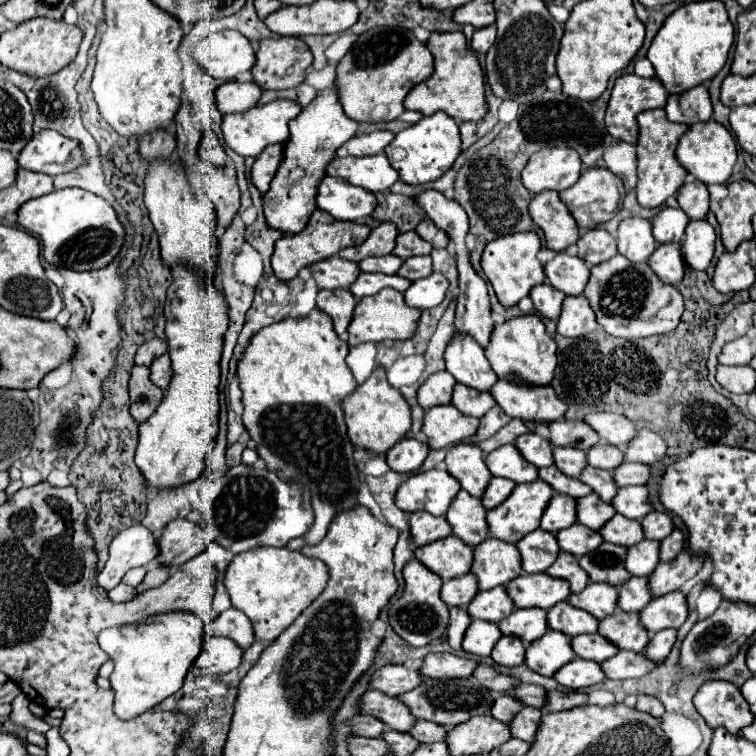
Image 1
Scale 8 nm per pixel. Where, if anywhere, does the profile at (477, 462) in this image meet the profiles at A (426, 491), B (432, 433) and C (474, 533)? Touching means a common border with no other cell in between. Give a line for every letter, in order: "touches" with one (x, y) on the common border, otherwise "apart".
A: touches (452, 476)
B: touches (457, 443)
C: touches (470, 494)

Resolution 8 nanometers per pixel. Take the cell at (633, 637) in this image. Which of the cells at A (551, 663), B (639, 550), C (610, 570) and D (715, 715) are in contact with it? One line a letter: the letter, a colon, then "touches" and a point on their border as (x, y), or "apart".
A: apart
B: apart
C: apart
D: apart

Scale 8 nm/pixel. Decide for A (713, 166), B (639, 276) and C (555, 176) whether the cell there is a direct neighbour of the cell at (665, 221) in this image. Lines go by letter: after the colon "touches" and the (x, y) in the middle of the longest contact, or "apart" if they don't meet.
A: apart
B: apart
C: apart

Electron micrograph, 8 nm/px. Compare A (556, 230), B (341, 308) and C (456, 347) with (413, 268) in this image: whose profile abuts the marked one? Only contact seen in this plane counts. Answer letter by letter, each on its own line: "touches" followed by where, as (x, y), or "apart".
A: apart
B: apart
C: apart

